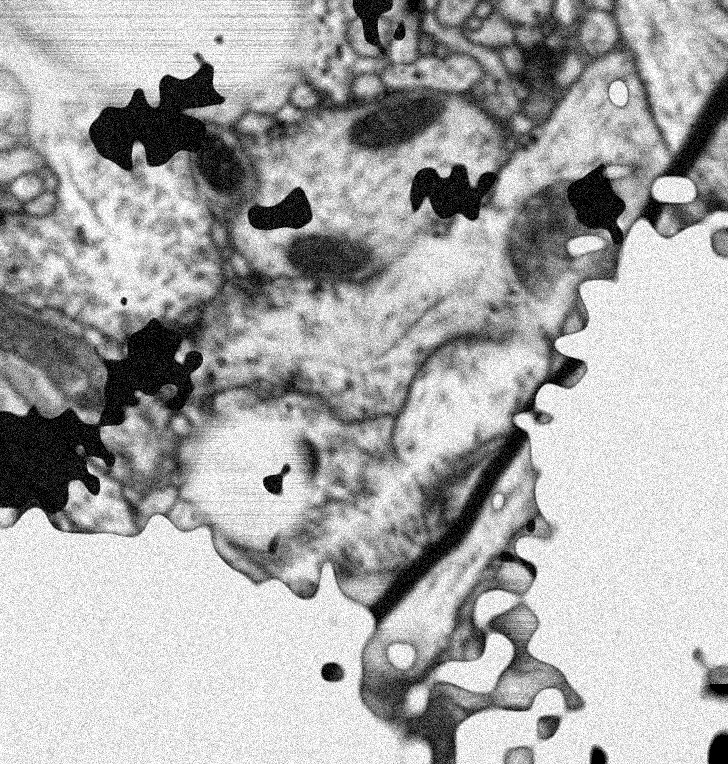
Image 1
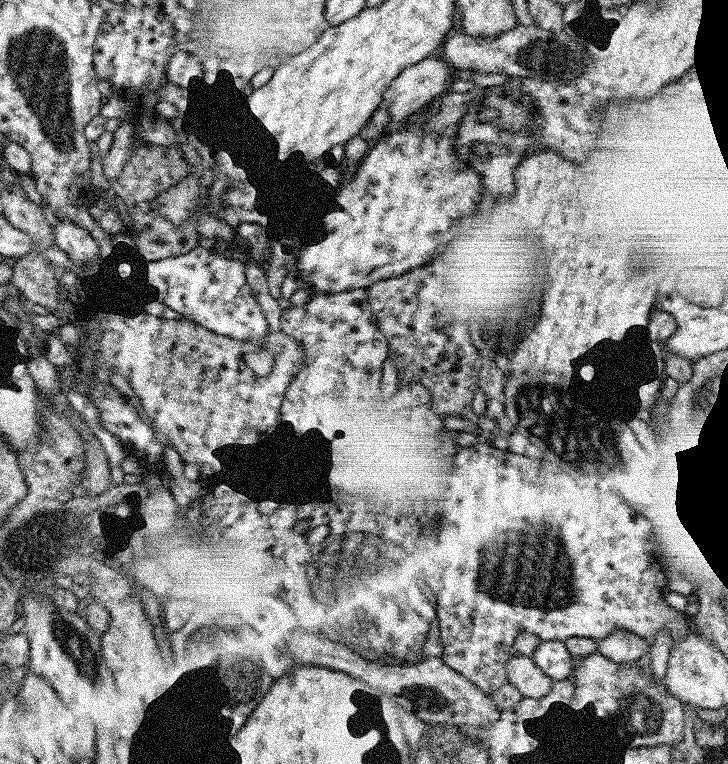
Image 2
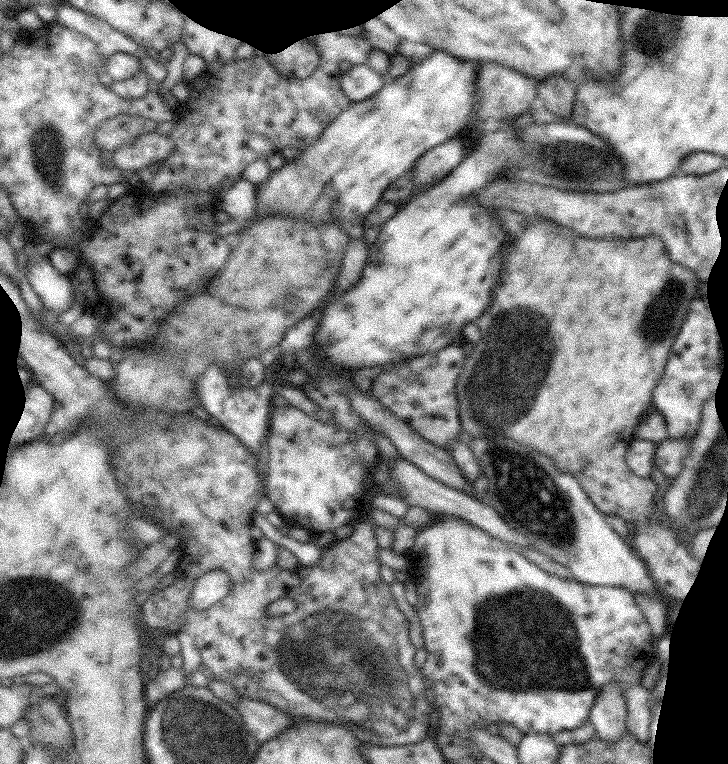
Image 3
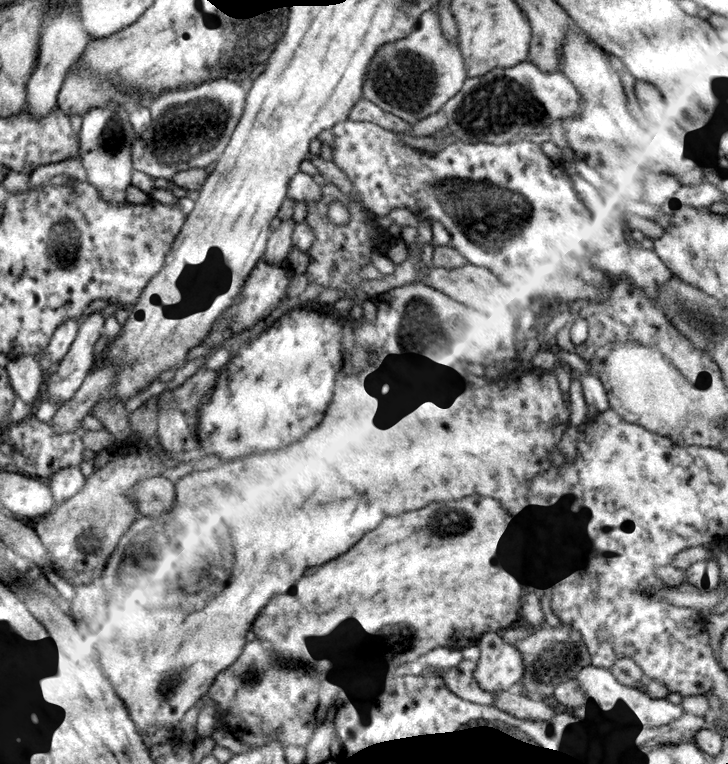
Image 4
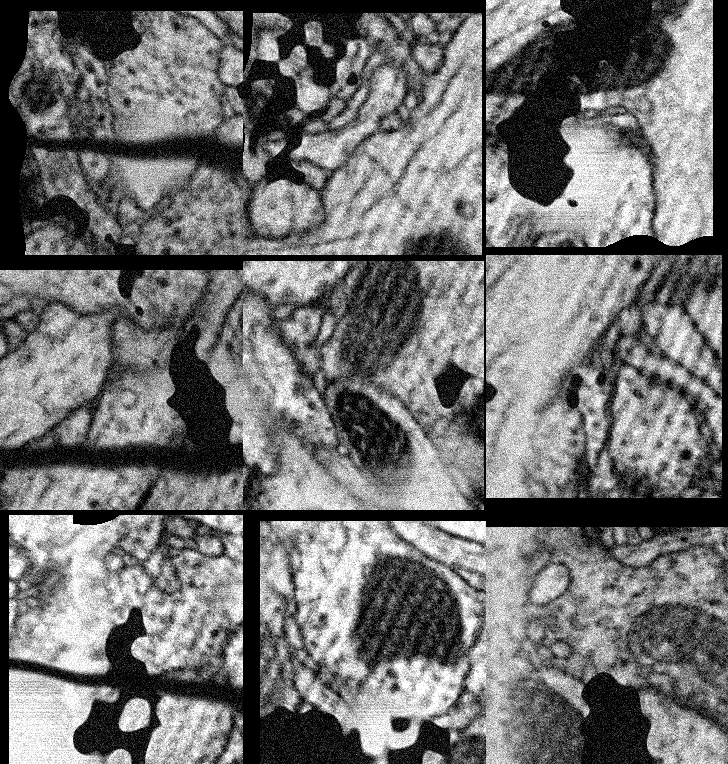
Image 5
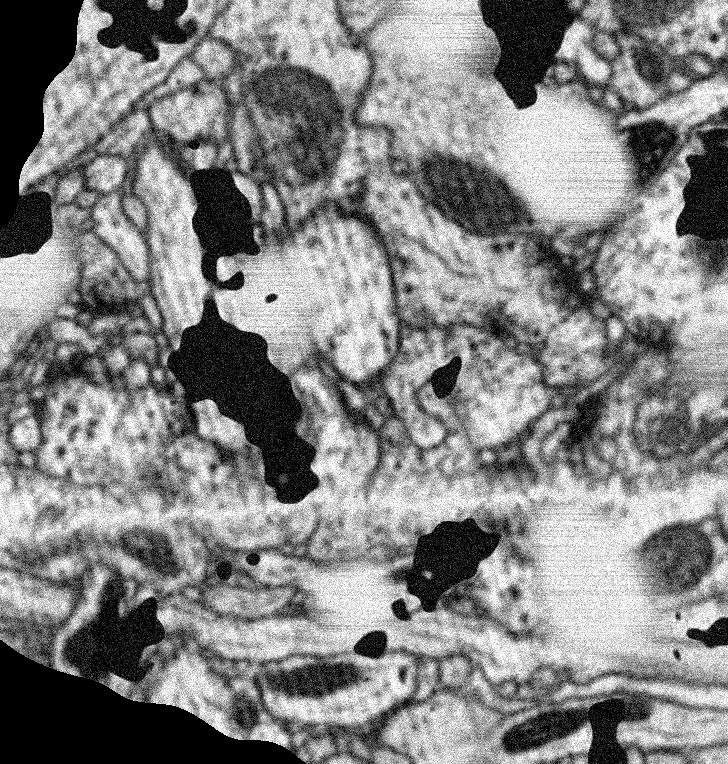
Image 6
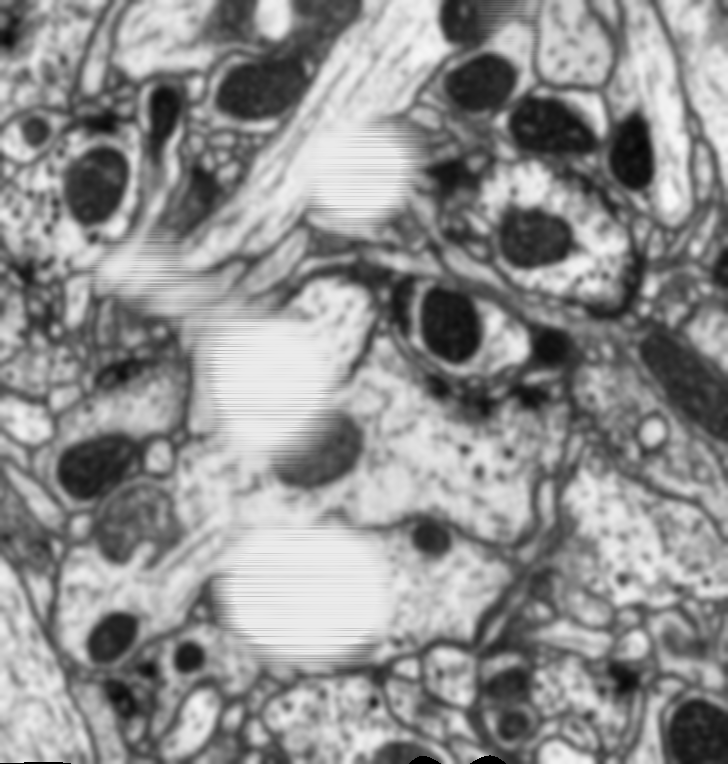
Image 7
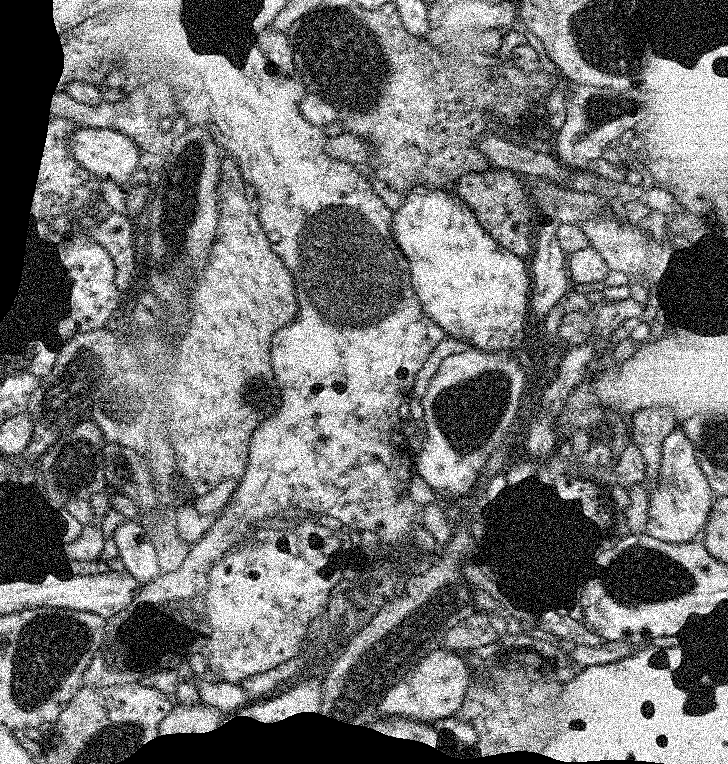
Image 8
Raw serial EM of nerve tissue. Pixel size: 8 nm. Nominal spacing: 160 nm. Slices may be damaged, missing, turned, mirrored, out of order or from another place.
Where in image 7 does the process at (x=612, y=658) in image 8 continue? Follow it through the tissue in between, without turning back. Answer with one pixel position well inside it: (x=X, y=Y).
(x=697, y=245)

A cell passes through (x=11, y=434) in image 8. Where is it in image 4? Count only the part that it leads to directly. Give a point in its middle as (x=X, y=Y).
(x=519, y=705)

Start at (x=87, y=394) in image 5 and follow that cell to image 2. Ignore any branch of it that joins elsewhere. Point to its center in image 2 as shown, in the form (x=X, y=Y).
(x=318, y=100)

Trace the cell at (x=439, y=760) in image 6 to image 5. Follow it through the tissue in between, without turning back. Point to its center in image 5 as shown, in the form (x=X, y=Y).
(x=278, y=204)

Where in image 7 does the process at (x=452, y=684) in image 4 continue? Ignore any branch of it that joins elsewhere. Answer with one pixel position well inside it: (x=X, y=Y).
(x=410, y=703)

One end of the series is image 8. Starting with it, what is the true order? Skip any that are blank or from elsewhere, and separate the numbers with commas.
8, 7, 4, 1, 6, 2, 3, 5

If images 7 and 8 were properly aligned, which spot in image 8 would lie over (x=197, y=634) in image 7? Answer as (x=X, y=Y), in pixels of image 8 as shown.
(x=157, y=143)

